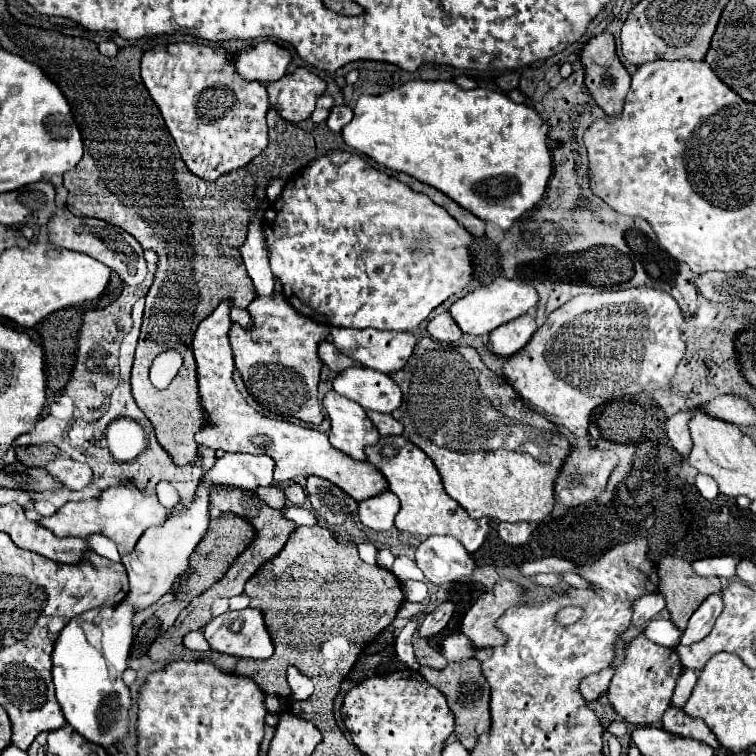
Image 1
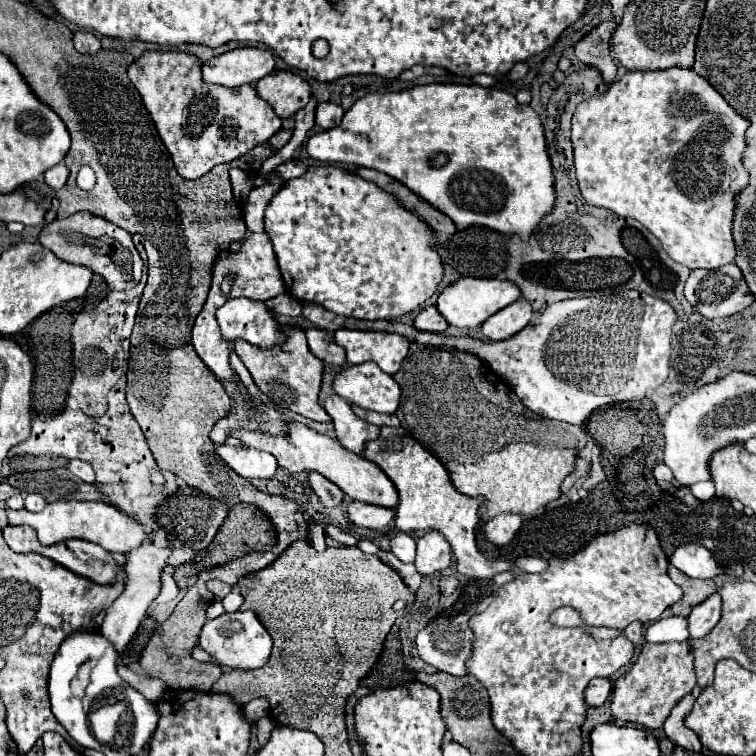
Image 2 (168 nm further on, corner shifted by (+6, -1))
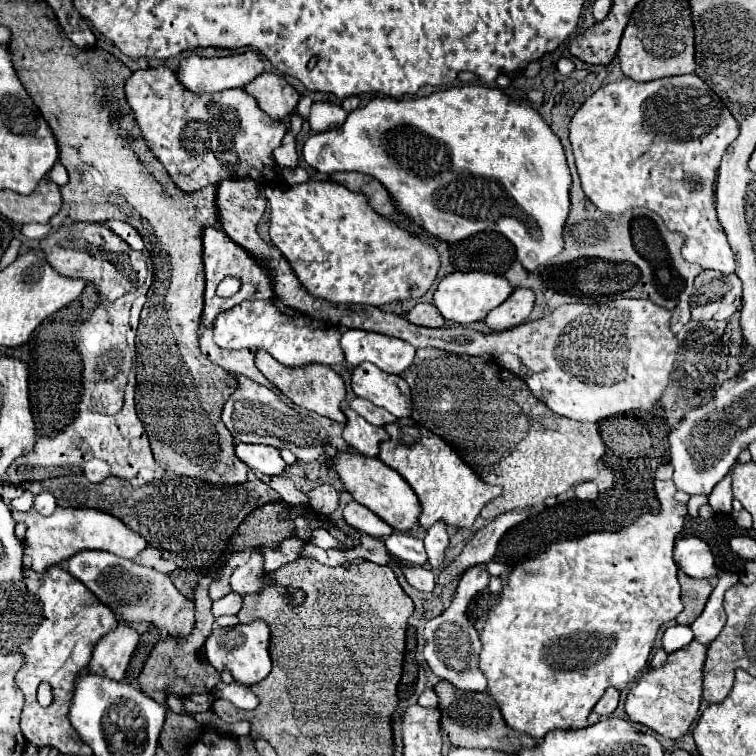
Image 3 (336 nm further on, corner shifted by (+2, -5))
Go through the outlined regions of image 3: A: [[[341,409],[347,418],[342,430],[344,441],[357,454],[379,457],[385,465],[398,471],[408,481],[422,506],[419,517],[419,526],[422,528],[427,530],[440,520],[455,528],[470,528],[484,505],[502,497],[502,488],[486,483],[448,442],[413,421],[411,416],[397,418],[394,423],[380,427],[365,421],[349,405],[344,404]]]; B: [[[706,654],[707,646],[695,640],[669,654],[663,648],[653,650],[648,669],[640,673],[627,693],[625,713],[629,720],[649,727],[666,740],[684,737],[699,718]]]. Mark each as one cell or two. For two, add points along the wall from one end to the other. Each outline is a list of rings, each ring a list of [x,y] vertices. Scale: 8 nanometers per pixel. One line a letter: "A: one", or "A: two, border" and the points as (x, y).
A: two, border (383, 426), (388, 437), (379, 446), (378, 456)
B: two, border (668, 654), (663, 665), (648, 668)

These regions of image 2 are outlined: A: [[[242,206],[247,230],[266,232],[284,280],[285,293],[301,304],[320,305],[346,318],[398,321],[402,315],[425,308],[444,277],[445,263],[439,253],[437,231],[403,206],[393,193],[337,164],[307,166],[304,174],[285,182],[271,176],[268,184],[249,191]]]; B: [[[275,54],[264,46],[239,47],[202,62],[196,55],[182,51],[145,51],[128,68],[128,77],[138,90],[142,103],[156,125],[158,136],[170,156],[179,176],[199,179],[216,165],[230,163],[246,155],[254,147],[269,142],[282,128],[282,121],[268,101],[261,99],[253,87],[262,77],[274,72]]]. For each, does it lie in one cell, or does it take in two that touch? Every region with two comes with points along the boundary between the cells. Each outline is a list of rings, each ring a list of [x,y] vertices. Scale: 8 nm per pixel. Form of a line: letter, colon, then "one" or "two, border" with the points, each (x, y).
A: two, border (283, 182), (265, 207), (263, 213), (265, 231)
B: two, border (203, 62), (201, 76), (206, 82), (231, 87), (245, 83), (252, 85)

